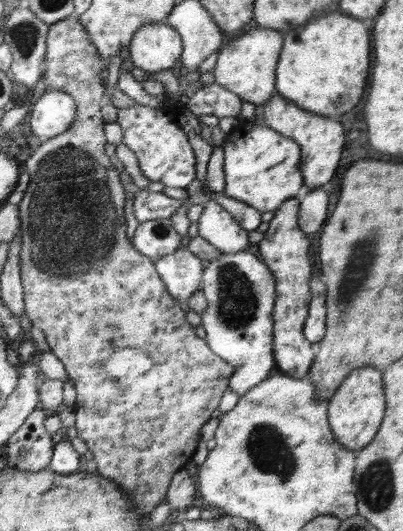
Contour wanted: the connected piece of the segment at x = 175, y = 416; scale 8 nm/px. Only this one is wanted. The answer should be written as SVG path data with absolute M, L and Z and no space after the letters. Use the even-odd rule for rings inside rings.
M78 18L49 25L42 66L47 88L63 89L75 97L78 114L73 126L63 134L42 142L25 161L24 170L29 173L30 181L25 196L18 204L22 220L19 257L25 313L32 324L43 331L51 354L64 365L69 380L75 385L75 428L77 436L86 442L85 446L97 462L97 474L121 486L123 492L133 498L138 512L148 515L163 502L174 475L191 460L195 446L199 444L197 430L203 428L219 406L221 394L227 390L235 368L209 350L205 340L195 336L195 330L185 322L185 314L170 295L166 283L157 276L153 262L133 248L127 238L127 222L123 214L124 186L121 186L119 174L111 168L105 154L103 120L99 114L99 108L105 105L101 78L105 64L98 47ZM125 344L139 346L145 352L131 348L131 352L115 356L107 372L111 372L111 376L119 376L119 380L123 380L123 376L143 376L143 382L117 390L105 376L103 362ZM115 404L117 414L103 414Z

